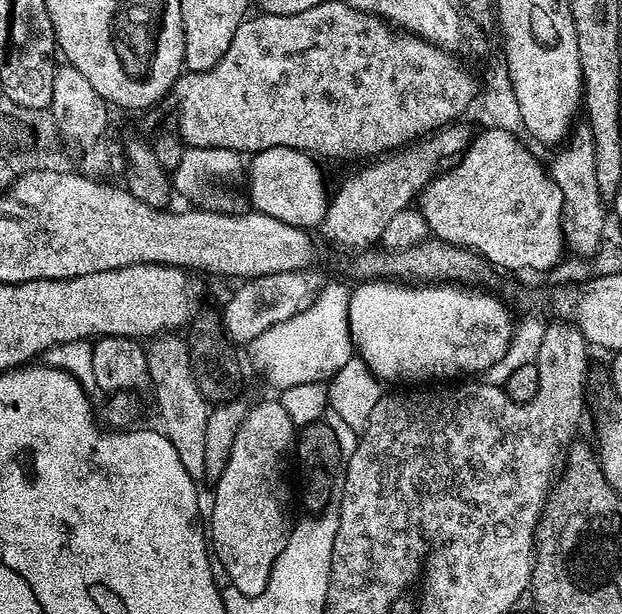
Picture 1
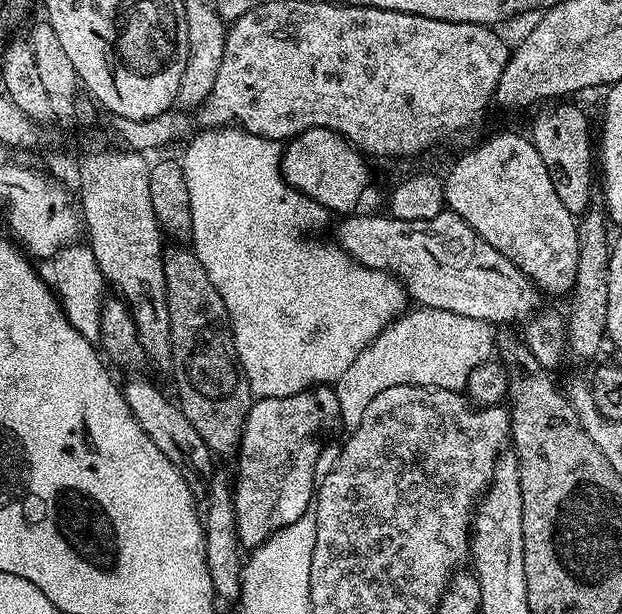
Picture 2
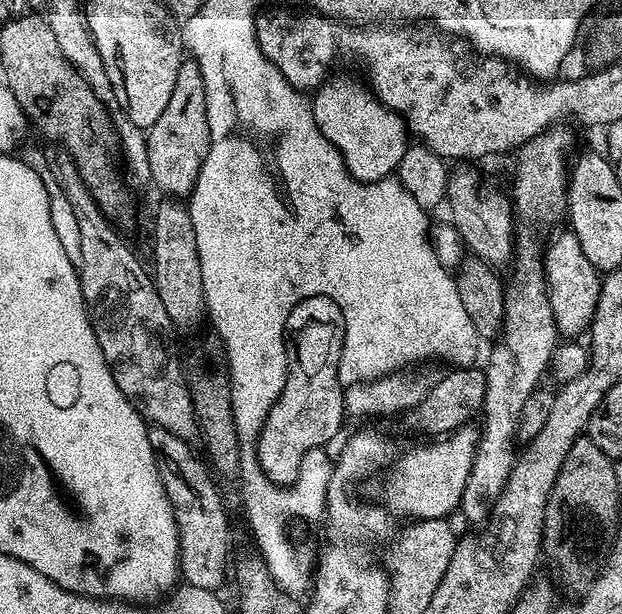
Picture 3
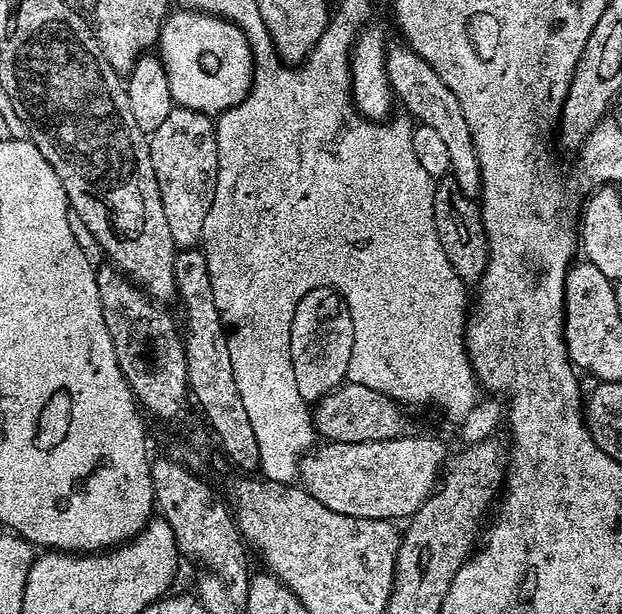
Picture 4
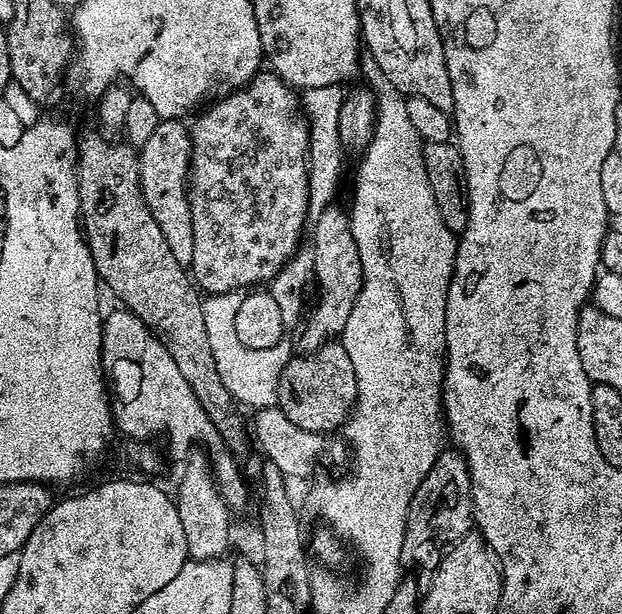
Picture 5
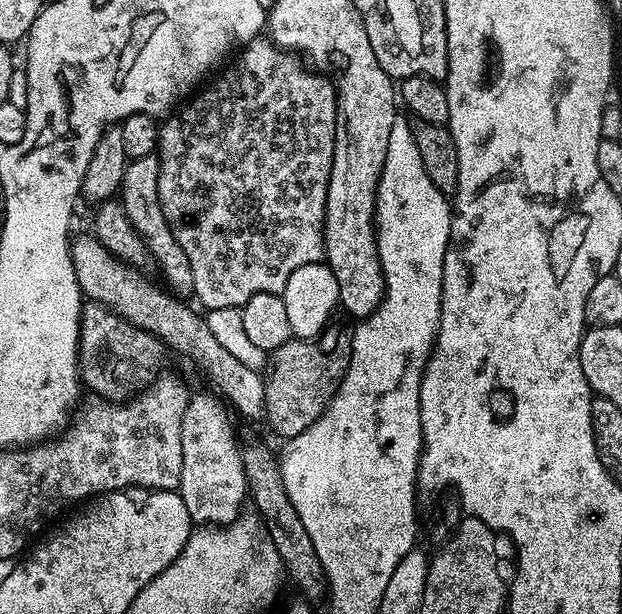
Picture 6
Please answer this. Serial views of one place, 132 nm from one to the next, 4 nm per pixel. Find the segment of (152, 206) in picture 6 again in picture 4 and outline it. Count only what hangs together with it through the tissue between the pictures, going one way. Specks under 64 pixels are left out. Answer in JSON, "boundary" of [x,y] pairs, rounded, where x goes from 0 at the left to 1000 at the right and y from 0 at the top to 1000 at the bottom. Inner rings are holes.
{"boundary":[[[278,174],[277,182],[267,186],[267,199],[243,215],[238,243],[248,264],[248,283],[254,290],[254,309],[260,316],[260,342],[267,342],[267,362],[273,368],[273,388],[280,388],[285,406],[314,404],[323,396],[325,362],[331,362],[331,349],[344,329],[350,290],[350,231],[342,191],[330,182]]]}

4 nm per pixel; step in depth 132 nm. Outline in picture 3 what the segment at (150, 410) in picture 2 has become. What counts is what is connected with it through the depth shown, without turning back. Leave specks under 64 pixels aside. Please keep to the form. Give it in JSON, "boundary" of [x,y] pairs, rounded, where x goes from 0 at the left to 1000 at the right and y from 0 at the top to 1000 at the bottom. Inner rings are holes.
{"boundary":[[[252,694],[240,695],[238,712],[241,726],[248,733],[248,746],[254,759],[254,772],[260,779],[260,792],[270,806],[283,853],[289,860],[289,917],[293,938],[297,946],[325,961],[347,964],[360,951],[360,936],[368,936],[370,912],[367,919],[367,834],[360,829],[360,814],[354,809],[354,801],[347,796],[349,783],[338,767],[336,757],[318,738],[309,731],[310,725],[301,717],[286,713],[286,707],[273,707],[273,700]]]}

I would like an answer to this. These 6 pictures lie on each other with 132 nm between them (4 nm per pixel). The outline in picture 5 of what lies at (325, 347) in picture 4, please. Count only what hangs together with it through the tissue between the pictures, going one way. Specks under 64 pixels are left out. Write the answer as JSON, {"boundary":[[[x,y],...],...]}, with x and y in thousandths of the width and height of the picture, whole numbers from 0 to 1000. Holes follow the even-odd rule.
{"boundary":[[[527,336],[519,340],[514,360],[508,365],[508,375],[500,376],[498,401],[506,409],[508,433],[505,456],[514,461],[514,469],[521,474],[521,495],[514,495],[495,515],[495,523],[489,528],[489,536],[482,541],[484,575],[508,573],[524,559],[521,541],[534,534],[527,521],[551,523],[559,508],[566,503],[566,493],[576,485],[585,464],[585,432],[579,425],[576,401],[569,394],[569,376],[563,370],[563,352],[558,344],[547,339]]]}

